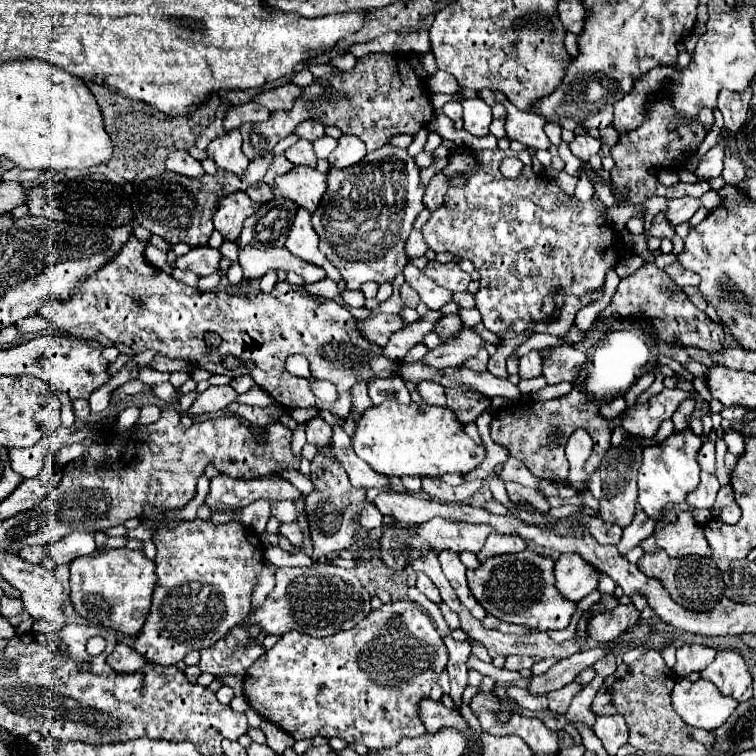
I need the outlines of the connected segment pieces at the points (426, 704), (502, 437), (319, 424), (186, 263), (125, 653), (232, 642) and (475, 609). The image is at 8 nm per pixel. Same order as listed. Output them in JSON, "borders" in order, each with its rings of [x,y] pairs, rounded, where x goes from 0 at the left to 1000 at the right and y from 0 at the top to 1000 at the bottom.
{"borders":[[[[569,922],[556,927],[553,948],[558,956],[563,956],[563,967],[574,970],[574,964],[585,964],[585,959],[606,959],[606,964],[616,964],[616,972],[622,972],[622,964],[608,943],[601,943],[598,938],[587,935],[582,927],[574,927]]],[[[757,515],[754,520],[730,528],[730,530],[696,530],[696,533],[675,533],[664,541],[659,541],[648,557],[648,575],[653,581],[653,586],[669,591],[675,597],[677,604],[688,607],[706,631],[712,634],[728,634],[728,636],[749,636],[751,628],[751,610],[746,602],[746,591],[751,578],[762,570],[762,567],[775,567],[786,583],[786,594],[780,607],[775,610],[775,623],[783,626],[799,599],[807,591],[807,567],[804,567],[804,557],[799,557],[791,549],[794,536],[786,533],[783,528],[775,525],[775,520],[770,515]]],[[[415,552],[407,560],[407,586],[415,586],[421,594],[426,594],[426,589],[434,589],[437,581],[439,581],[439,565],[426,552]]],[[[257,327],[251,335],[233,340],[230,353],[249,356],[249,358],[270,366],[270,364],[286,361],[288,345],[291,345],[291,332],[288,329],[280,329],[280,327]]],[[[156,851],[151,856],[151,861],[140,869],[140,877],[146,880],[148,888],[159,888],[159,890],[175,890],[193,880],[193,874],[188,874],[188,869],[183,869],[183,864],[164,851]]],[[[310,829],[299,843],[286,848],[278,858],[265,861],[265,888],[278,893],[291,890],[325,890],[328,880],[333,880],[344,866],[349,866],[349,856],[328,848],[328,835],[320,829]]],[[[590,729],[590,731],[582,731],[579,734],[579,742],[585,747],[585,755],[590,761],[590,766],[595,769],[595,774],[601,776],[608,798],[630,816],[630,819],[640,819],[643,816],[643,808],[638,806],[638,800],[627,792],[619,771],[616,771],[616,750],[611,747],[611,742],[606,737],[601,737],[601,731]]]]}

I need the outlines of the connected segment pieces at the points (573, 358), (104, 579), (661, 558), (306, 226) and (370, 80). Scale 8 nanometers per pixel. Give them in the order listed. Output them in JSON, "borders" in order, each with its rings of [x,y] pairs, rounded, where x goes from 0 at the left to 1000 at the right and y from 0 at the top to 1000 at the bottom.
{"borders":[[[[738,456],[730,459],[722,472],[717,472],[717,499],[728,509],[743,504],[762,507],[772,480],[775,480],[775,470],[770,464],[765,464],[757,456]]],[[[138,726],[132,734],[122,731],[114,737],[106,737],[103,742],[95,742],[90,747],[93,753],[93,792],[98,798],[98,806],[116,819],[122,827],[135,827],[146,829],[151,835],[159,835],[164,840],[183,840],[193,813],[198,808],[198,795],[201,795],[201,782],[206,774],[206,758],[204,758],[204,745],[190,737],[188,729],[172,729],[172,726]]],[[[862,731],[862,734],[847,737],[844,753],[854,763],[870,766],[897,800],[921,811],[944,806],[944,800],[950,800],[950,795],[955,795],[958,790],[955,758],[944,747],[944,742],[939,742],[939,737],[905,737],[905,745],[902,745],[902,739],[886,739],[881,737],[881,731]]],[[[397,274],[394,282],[392,282],[392,290],[389,290],[389,298],[384,303],[384,311],[378,316],[378,329],[386,337],[392,337],[392,340],[397,340],[397,343],[402,343],[407,348],[426,353],[431,358],[431,364],[439,366],[447,374],[452,366],[434,348],[434,343],[429,340],[429,335],[421,329],[421,321],[423,321],[423,316],[421,316],[421,308],[415,306],[415,300],[410,295],[410,282]]],[[[489,70],[489,73],[481,73],[471,81],[471,89],[463,91],[463,94],[450,94],[450,97],[442,97],[434,102],[421,102],[415,110],[405,112],[397,123],[397,128],[389,134],[389,142],[381,144],[381,147],[362,147],[357,152],[354,160],[347,160],[347,163],[323,163],[317,168],[317,176],[323,181],[323,202],[328,210],[336,210],[341,205],[352,205],[360,200],[360,194],[381,181],[392,165],[397,165],[399,160],[405,157],[415,157],[415,160],[423,160],[429,165],[442,165],[447,168],[455,179],[471,179],[481,187],[487,202],[489,200],[497,200],[500,194],[505,194],[513,184],[519,184],[521,179],[529,179],[529,176],[550,176],[553,171],[563,168],[569,163],[574,152],[574,144],[571,139],[566,136],[566,123],[558,112],[558,107],[553,104],[550,94],[545,91],[542,81],[537,75],[529,75],[524,70]]]]}

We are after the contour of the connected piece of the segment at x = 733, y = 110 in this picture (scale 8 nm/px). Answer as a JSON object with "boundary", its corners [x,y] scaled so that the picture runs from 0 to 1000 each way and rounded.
{"boundary":[[[992,115],[971,123],[971,120],[960,120],[955,118],[955,123],[950,123],[950,144],[955,147],[958,155],[958,171],[966,173],[968,179],[981,168],[987,149],[989,149],[989,136],[992,136]]]}

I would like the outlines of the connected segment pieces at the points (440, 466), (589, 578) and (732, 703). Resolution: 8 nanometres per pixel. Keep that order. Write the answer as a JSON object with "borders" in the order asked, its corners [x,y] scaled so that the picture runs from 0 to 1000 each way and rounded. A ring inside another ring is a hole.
{"borders":[[[[508,530],[505,536],[484,541],[471,560],[466,591],[497,626],[513,631],[582,631],[587,626],[619,626],[640,607],[640,589],[630,589],[614,573],[614,565],[603,557],[601,546],[593,538],[566,533],[529,536],[524,530]]],[[[741,734],[733,747],[733,766],[735,779],[741,787],[757,798],[765,798],[770,790],[783,784],[791,776],[791,755],[765,734]]],[[[897,898],[889,911],[889,933],[913,962],[944,967],[971,943],[976,927],[955,922],[955,917],[934,898],[923,898],[918,903]]]]}

